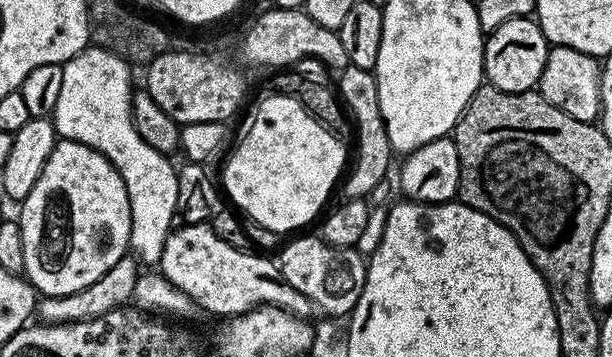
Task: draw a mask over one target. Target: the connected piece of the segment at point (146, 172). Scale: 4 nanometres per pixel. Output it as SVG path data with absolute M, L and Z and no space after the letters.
M87 47L77 53L62 66L64 80L52 120L61 140L84 143L100 151L116 167L128 191L132 215L130 249L143 266L154 267L162 260L166 236L176 221L178 169L170 166L167 154L148 147L136 131L130 110L129 68L126 58L101 47Z

